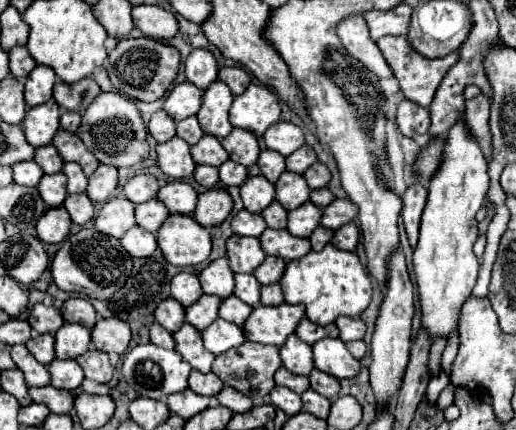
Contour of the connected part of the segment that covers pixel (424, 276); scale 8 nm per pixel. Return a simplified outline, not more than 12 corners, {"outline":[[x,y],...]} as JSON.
{"outline":[[465,121],[431,177],[413,271],[431,341],[475,287],[487,161]]}

